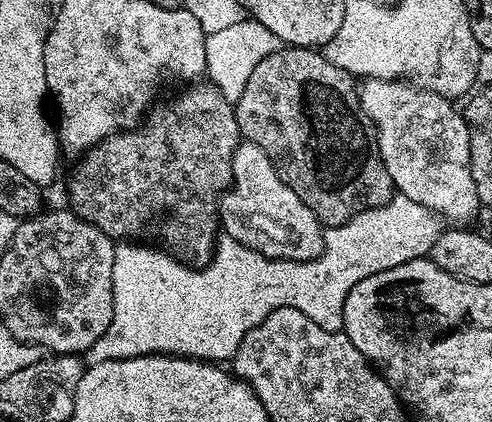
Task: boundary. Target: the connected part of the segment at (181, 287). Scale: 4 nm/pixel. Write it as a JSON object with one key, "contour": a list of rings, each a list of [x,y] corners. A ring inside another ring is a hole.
{"contour":[[[396,194],[387,204],[367,208],[344,224],[329,227],[324,234],[324,252],[313,260],[272,260],[225,235],[217,239],[211,260],[203,266],[186,265],[159,247],[147,248],[144,244],[136,244],[140,242],[117,243],[112,267],[112,321],[94,346],[82,353],[82,359],[88,366],[149,354],[228,362],[238,346],[242,346],[246,333],[279,308],[302,310],[302,314],[318,322],[318,326],[331,332],[341,331],[344,327],[344,299],[350,290],[354,290],[362,278],[427,257],[442,231],[439,222],[437,213]]]}

